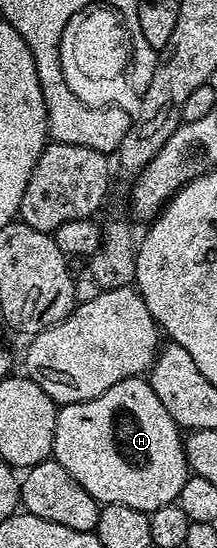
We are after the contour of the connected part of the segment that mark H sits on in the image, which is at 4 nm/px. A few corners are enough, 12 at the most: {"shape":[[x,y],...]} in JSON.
{"shape":[[147,379],[57,411],[52,456],[101,506],[190,475]]}

